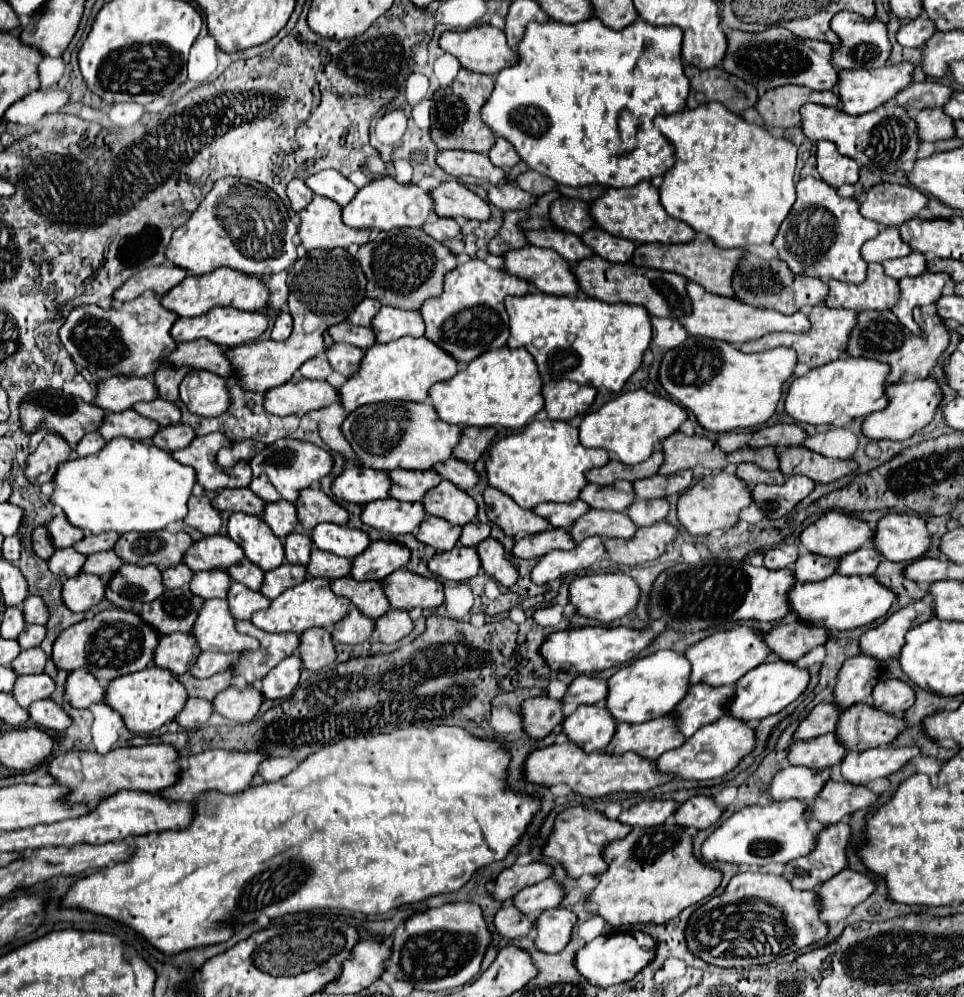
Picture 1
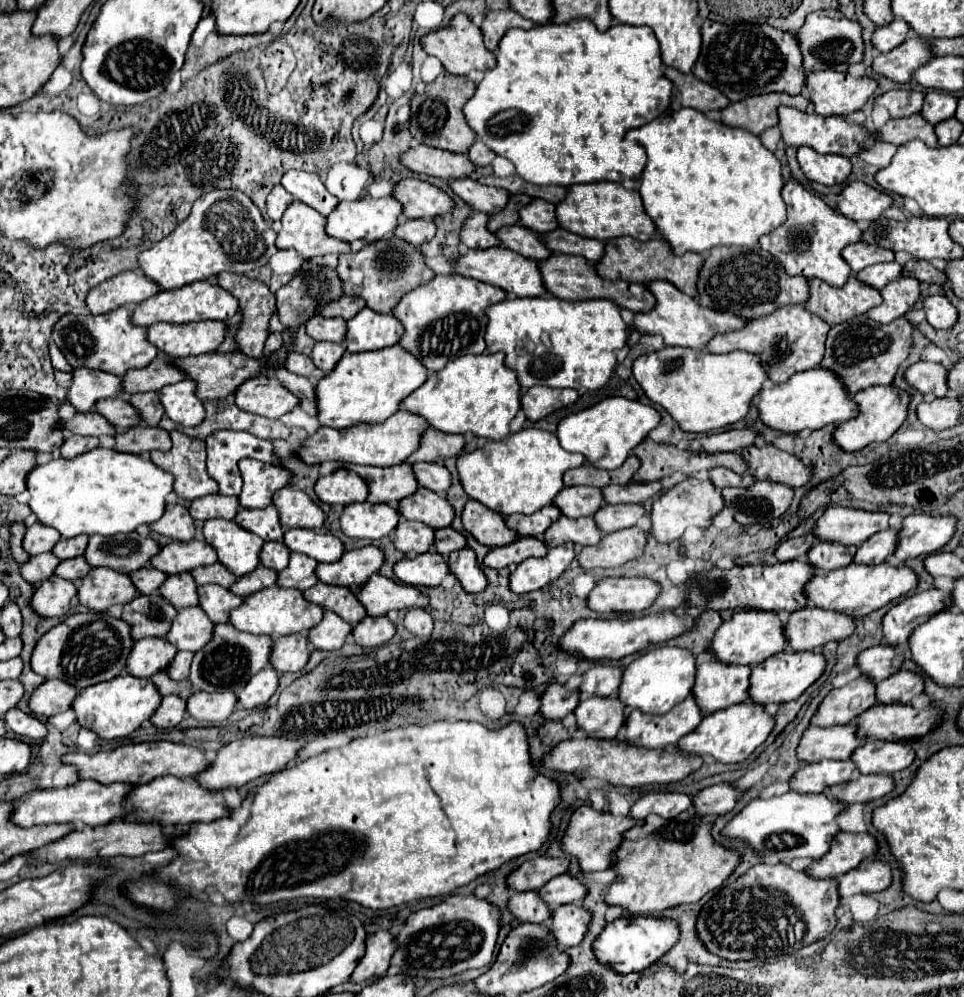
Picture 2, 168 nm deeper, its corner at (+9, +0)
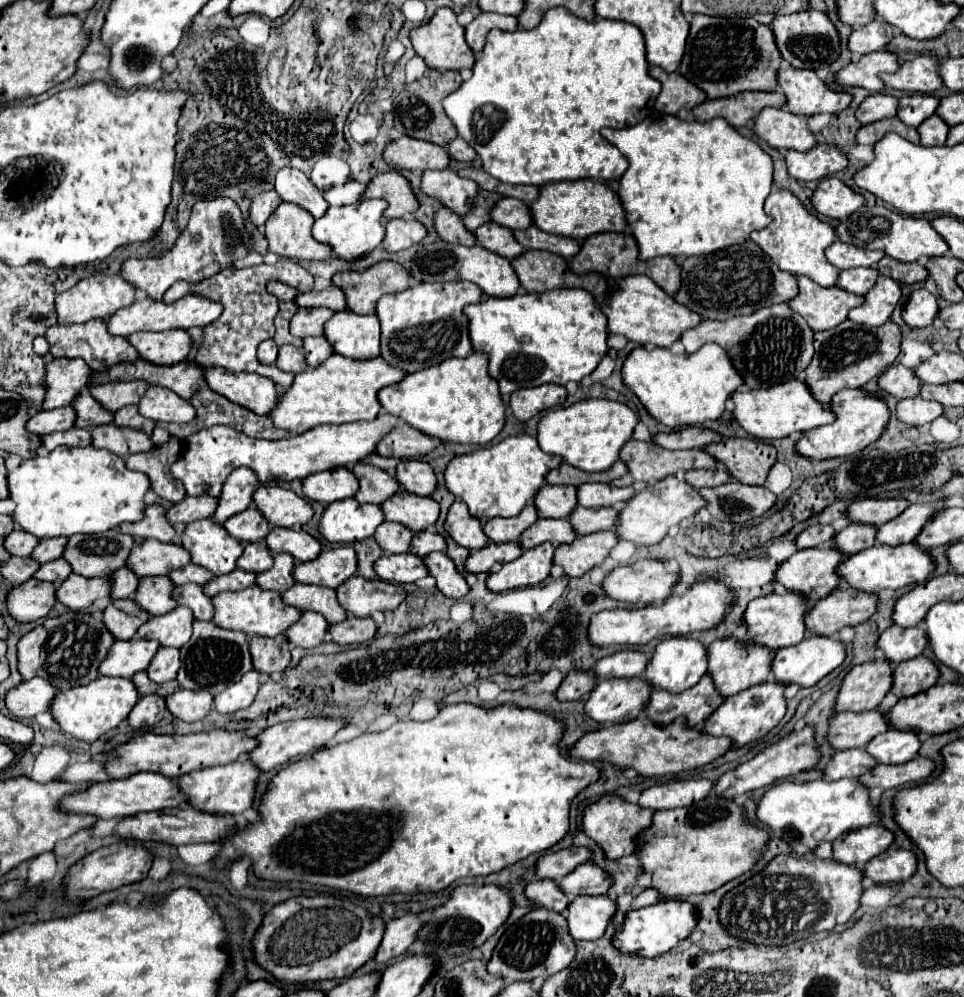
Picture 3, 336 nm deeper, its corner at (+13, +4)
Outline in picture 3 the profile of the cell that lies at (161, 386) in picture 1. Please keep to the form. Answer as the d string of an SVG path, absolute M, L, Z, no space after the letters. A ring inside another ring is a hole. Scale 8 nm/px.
M125 406L121 410L117 410L113 414L113 424L119 426L119 428L133 428L133 430L141 430L145 434L151 434L153 428L155 428L155 422L143 418L139 412L137 412L137 406Z

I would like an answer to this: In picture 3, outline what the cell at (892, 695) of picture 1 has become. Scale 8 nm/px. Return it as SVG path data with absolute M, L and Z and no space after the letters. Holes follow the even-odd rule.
M917 656L895 666L895 684L891 692L897 694L899 698L913 696L935 686L937 680L939 680L937 666L927 656Z

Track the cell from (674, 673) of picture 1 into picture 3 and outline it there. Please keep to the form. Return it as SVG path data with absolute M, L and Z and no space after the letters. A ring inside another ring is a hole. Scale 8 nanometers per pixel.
M675 636L665 638L663 642L657 644L643 676L655 688L663 688L669 692L683 692L695 686L705 672L707 672L707 646L687 636Z

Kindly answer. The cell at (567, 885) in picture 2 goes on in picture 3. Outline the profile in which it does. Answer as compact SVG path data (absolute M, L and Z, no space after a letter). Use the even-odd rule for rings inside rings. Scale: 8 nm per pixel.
M585 862L577 866L571 874L563 878L563 882L559 882L561 890L569 898L575 898L581 894L589 894L589 896L607 894L611 884L613 884L611 874L605 872L601 866L597 866L595 862Z

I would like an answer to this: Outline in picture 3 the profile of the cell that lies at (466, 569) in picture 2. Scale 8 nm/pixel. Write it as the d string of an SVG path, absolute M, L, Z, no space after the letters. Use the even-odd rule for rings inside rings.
M443 552L429 554L427 558L423 558L423 564L427 566L429 574L435 578L437 588L443 596L453 598L453 600L459 600L459 598L467 596L469 586L461 578L461 574L455 570L455 566L453 566L453 562L447 554L443 554Z

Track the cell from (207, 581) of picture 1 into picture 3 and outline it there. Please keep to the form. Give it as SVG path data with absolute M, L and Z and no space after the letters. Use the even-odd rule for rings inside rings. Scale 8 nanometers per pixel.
M153 576L153 578L141 578L139 586L133 594L133 600L147 610L149 616L161 616L171 612L177 604L171 598L173 582L167 576Z

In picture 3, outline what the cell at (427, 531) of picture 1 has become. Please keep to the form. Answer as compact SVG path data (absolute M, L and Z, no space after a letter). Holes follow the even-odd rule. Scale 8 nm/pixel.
M381 522L379 528L375 530L373 538L381 546L381 550L387 554L395 552L407 552L411 544L413 532L407 530L405 526L399 526L397 522Z

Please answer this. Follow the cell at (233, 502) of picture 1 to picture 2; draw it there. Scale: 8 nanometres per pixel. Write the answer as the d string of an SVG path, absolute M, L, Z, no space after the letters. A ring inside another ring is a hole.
M211 494L211 496L197 498L189 506L189 512L195 520L209 520L209 518L233 520L237 510L239 510L239 498L223 496L223 494Z

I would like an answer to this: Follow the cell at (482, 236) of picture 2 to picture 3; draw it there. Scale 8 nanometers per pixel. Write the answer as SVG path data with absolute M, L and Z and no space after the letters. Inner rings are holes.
M439 208L435 212L433 226L435 226L435 232L439 234L439 238L445 240L445 242L455 242L455 244L461 244L461 246L475 246L477 244L473 232L469 232L463 226L461 216L453 214L447 208Z

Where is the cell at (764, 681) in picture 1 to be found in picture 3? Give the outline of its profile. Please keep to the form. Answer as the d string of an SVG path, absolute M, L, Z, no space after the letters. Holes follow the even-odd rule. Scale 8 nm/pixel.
M807 636L795 646L779 648L775 660L771 664L775 672L775 680L783 684L799 684L799 686L815 686L823 676L833 672L845 660L845 644L841 640L833 640L827 636Z

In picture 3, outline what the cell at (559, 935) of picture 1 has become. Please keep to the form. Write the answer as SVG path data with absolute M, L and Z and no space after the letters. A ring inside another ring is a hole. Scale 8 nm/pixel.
M577 896L567 908L569 932L575 940L597 940L605 934L617 904L607 896Z

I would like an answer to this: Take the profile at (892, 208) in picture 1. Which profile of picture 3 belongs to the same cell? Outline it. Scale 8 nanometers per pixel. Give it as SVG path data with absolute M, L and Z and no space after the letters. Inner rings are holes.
M829 176L819 182L815 192L811 194L811 204L821 216L829 218L847 218L857 208L865 204L863 196L847 188L841 180Z

